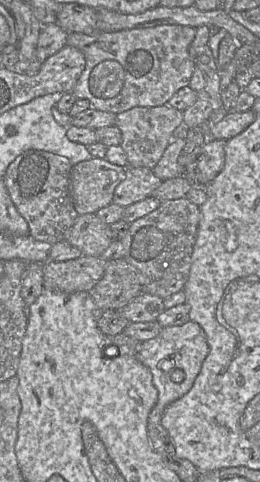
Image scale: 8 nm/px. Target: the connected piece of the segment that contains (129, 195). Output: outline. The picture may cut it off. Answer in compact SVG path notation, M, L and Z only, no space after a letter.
M130 166L125 169L125 178L115 188L112 200L113 203L121 207L127 207L152 196L153 191L162 182L152 169Z

